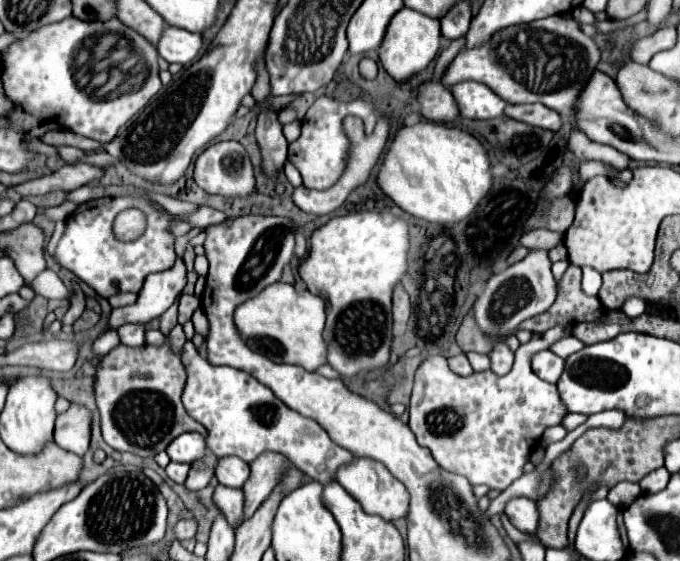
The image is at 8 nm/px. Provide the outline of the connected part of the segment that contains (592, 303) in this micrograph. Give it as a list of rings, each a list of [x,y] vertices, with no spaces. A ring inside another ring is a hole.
[[[569,264],[559,284],[554,306],[546,314],[538,314],[526,320],[520,328],[530,332],[544,332],[552,326],[562,323],[592,322],[602,315],[600,300],[596,296],[588,296],[582,290],[582,270]]]

